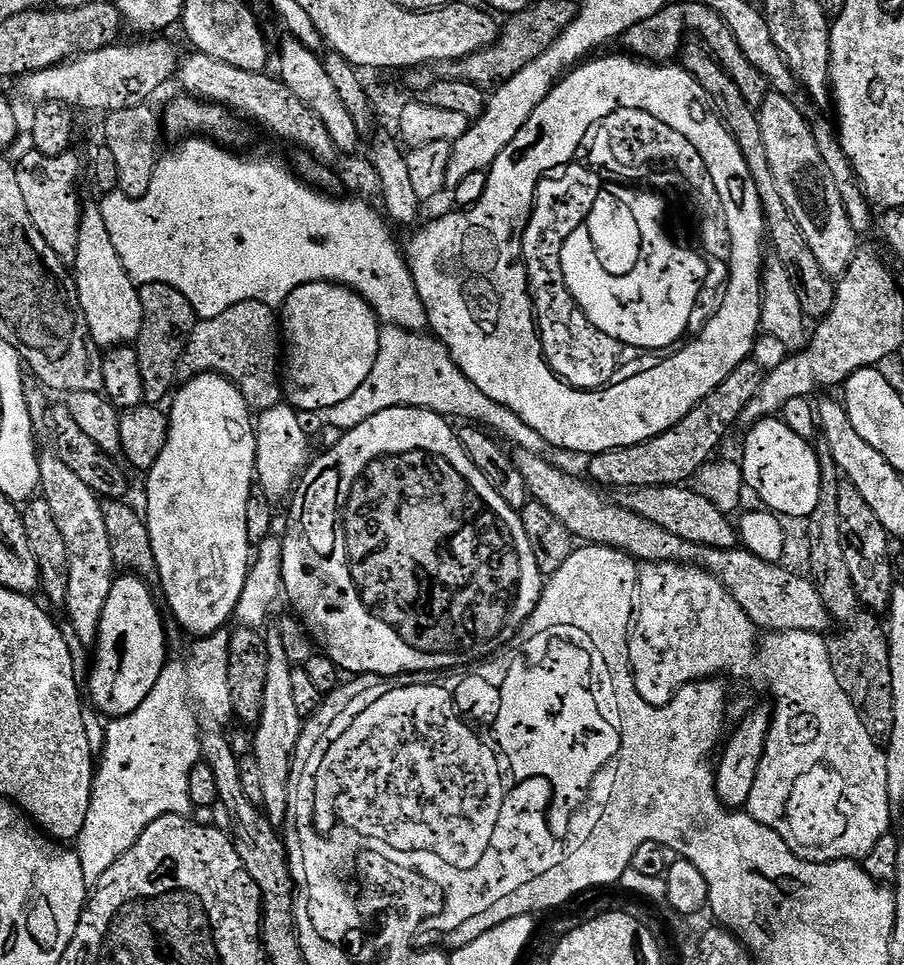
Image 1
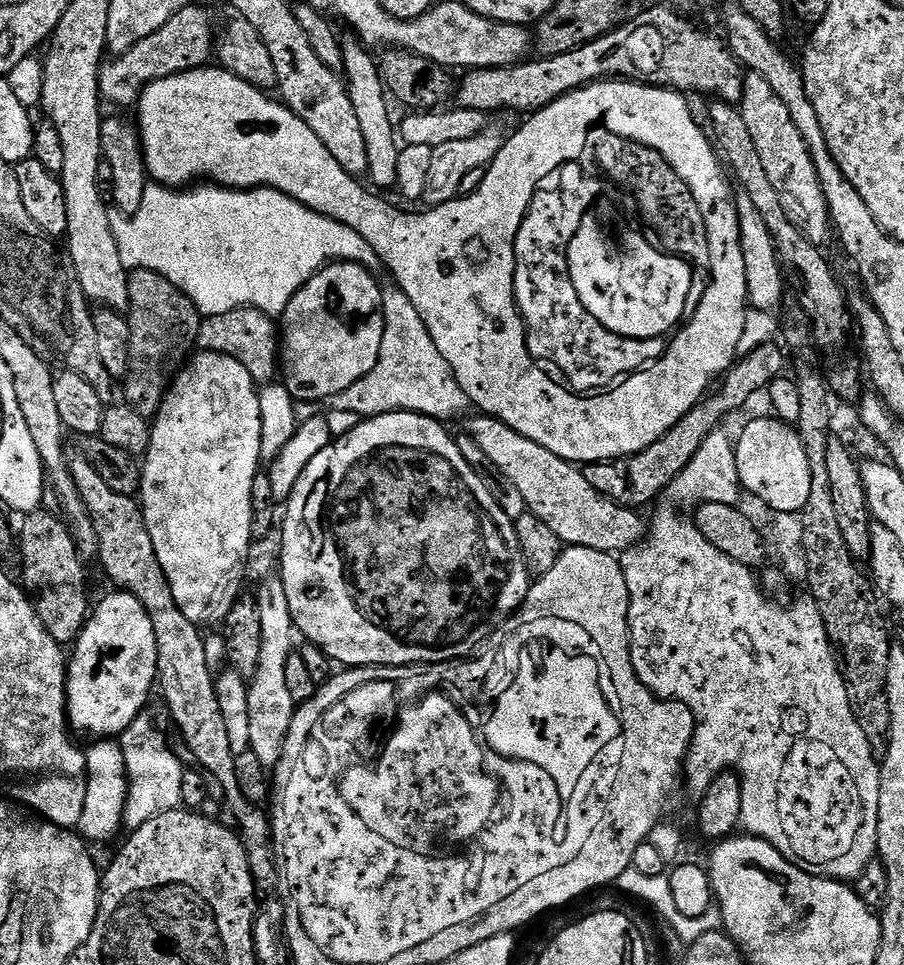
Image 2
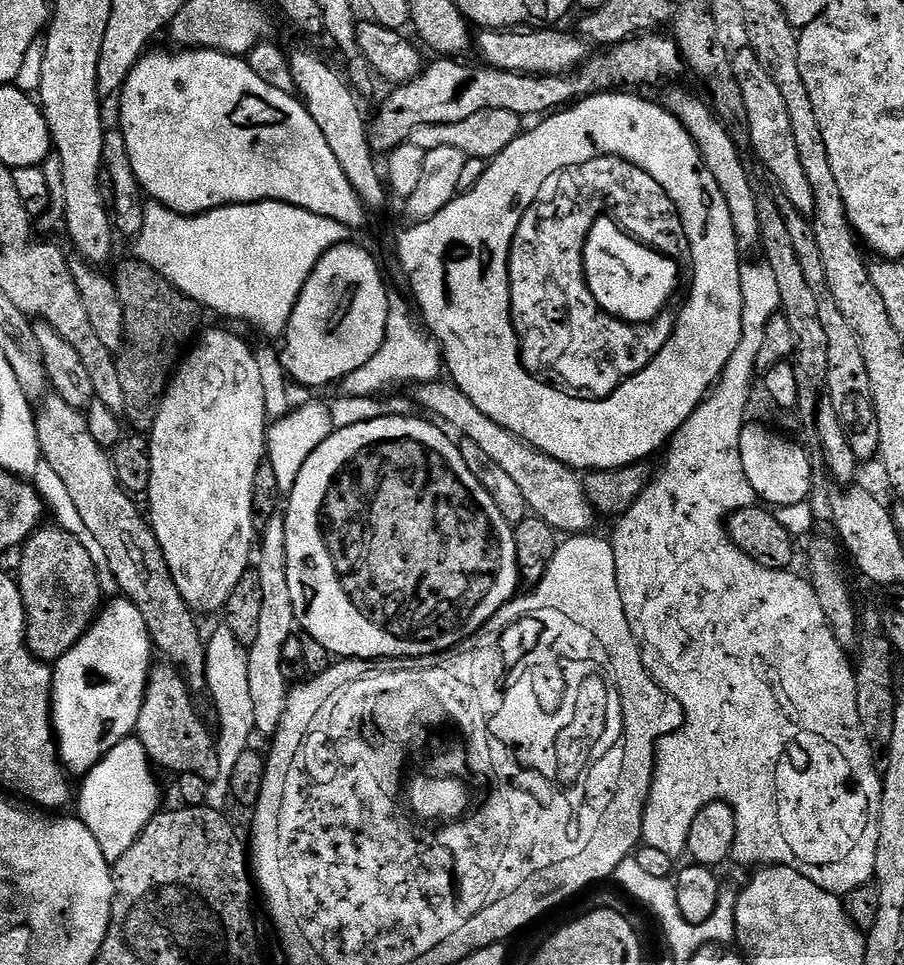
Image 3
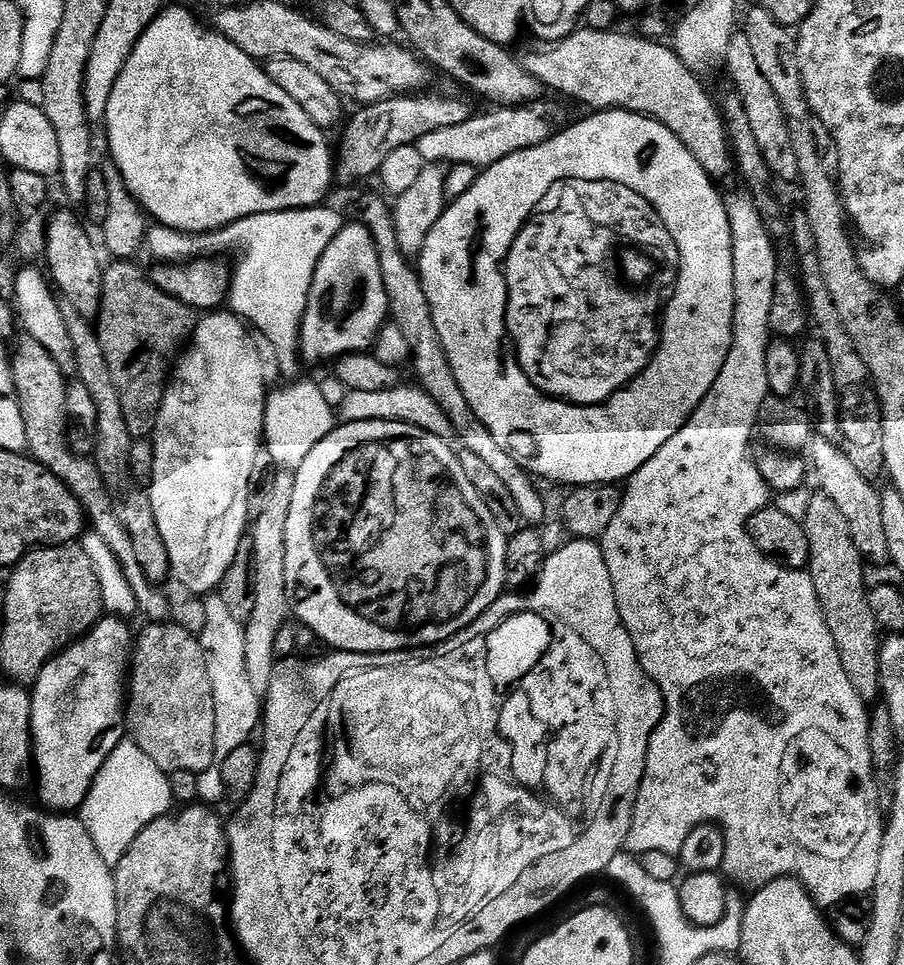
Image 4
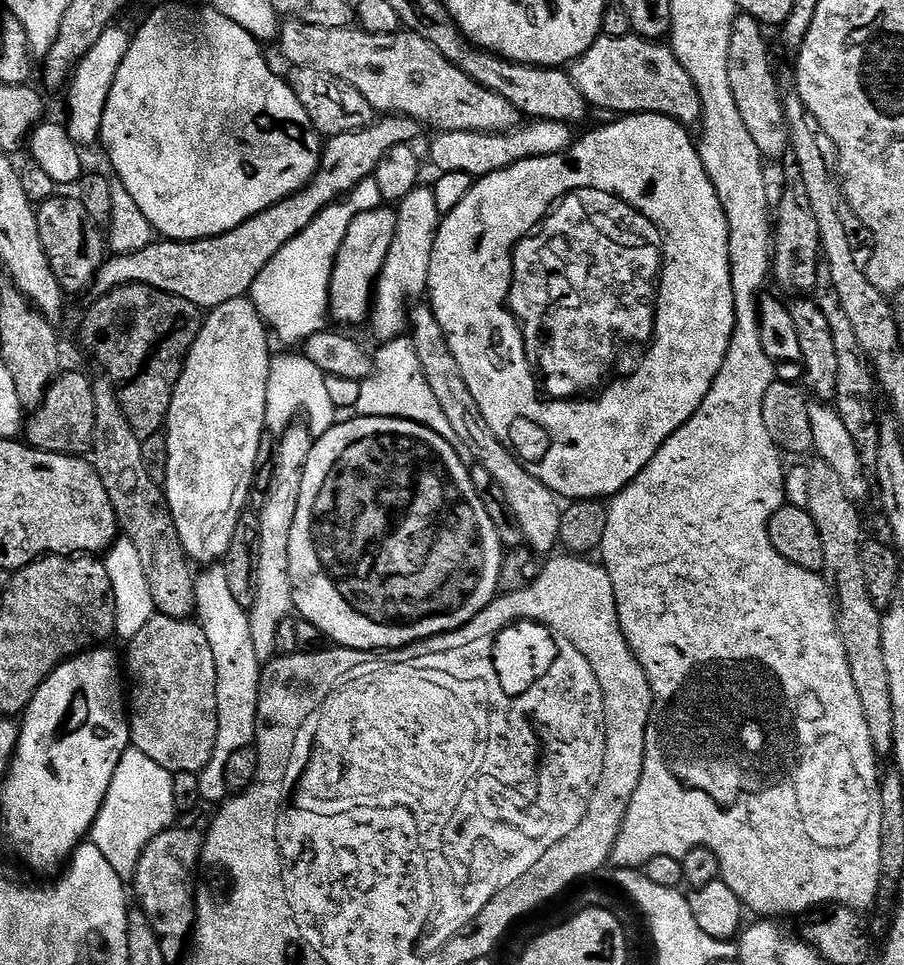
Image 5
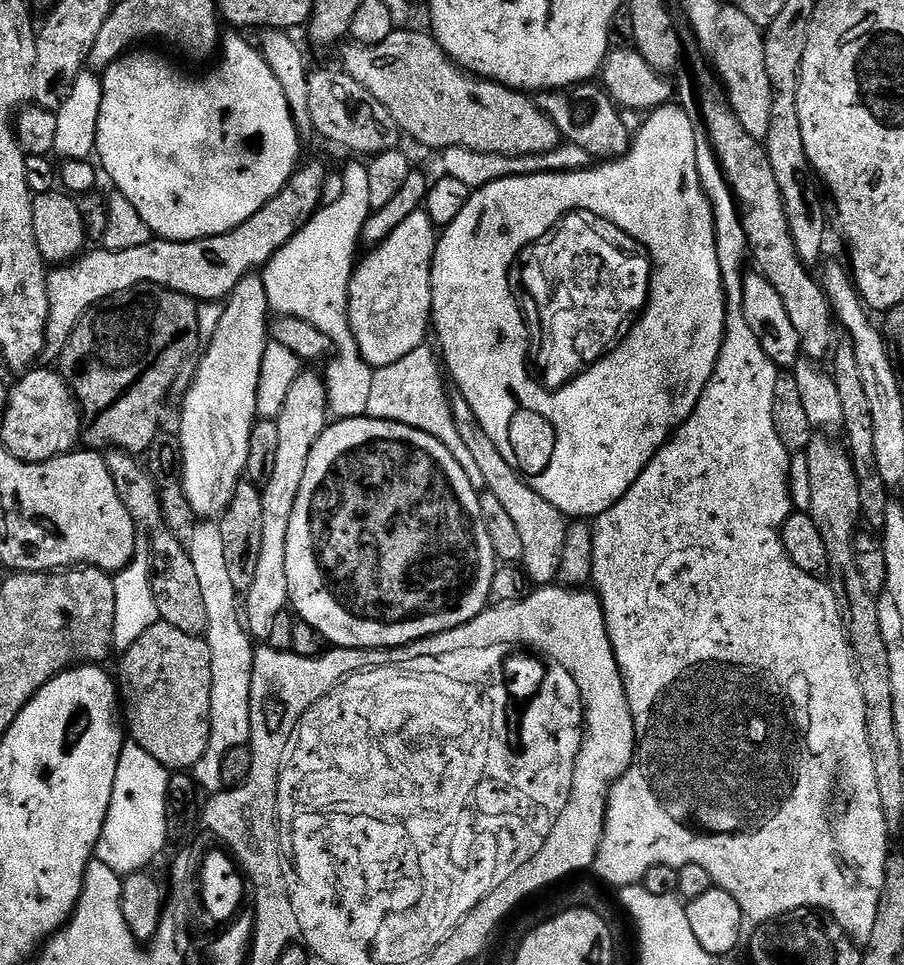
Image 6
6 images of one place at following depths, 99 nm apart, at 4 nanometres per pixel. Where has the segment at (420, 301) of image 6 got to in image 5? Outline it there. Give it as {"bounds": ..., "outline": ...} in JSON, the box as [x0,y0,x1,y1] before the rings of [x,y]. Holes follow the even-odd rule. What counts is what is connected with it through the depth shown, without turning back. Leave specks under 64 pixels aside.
{"bounds":[370,186,442,342],"outline":[[[418,186],[410,194],[406,194],[406,198],[399,201],[396,208],[398,230],[394,234],[390,254],[386,254],[380,277],[376,280],[370,313],[372,332],[380,342],[397,340],[409,331],[410,305],[419,301],[428,290],[430,254],[434,250],[434,238],[440,229],[442,215],[435,202],[433,189],[424,187]]]}

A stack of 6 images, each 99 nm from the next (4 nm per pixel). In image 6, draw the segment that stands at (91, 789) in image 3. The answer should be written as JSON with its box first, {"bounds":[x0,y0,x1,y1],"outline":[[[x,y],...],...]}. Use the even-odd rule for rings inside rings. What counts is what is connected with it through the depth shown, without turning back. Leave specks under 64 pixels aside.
{"bounds":[95,742,170,876],"outline":[[[128,742],[120,751],[118,774],[114,778],[114,794],[104,823],[104,832],[96,844],[95,859],[110,866],[121,876],[147,869],[148,865],[170,841],[166,802],[168,801],[168,769],[160,765],[142,746]]]}

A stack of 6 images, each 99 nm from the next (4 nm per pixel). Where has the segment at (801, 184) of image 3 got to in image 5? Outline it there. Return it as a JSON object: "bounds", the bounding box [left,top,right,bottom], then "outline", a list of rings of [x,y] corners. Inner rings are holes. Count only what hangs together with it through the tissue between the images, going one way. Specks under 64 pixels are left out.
{"bounds":[730,15,790,161],"outline":[[[737,15],[730,30],[730,90],[734,90],[734,102],[738,102],[738,111],[742,113],[742,122],[750,130],[750,138],[758,146],[761,157],[779,161],[789,155],[790,137],[784,119],[784,101],[782,91],[776,85],[768,62],[768,50],[764,42],[765,29],[753,16]]]}

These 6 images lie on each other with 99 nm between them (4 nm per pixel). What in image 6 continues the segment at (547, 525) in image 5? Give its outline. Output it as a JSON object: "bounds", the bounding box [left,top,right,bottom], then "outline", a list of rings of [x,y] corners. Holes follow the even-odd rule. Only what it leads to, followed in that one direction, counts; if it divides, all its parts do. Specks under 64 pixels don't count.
{"bounds":[451,394,569,586],"outline":[[[459,394],[453,395],[451,402],[458,432],[462,434],[466,446],[470,449],[470,454],[478,462],[478,470],[482,470],[484,488],[492,492],[494,498],[498,498],[498,502],[502,502],[502,507],[508,511],[510,518],[514,518],[514,526],[518,526],[518,534],[522,534],[522,554],[524,555],[522,567],[527,572],[529,581],[536,586],[551,585],[560,575],[560,563],[566,546],[566,530],[569,521],[564,513],[550,502],[546,502],[542,494],[532,489],[527,479],[513,468],[511,460],[502,458],[498,446],[490,442],[490,434],[482,430],[482,426],[476,420],[474,410],[470,410],[470,402],[466,402],[466,398]]]}

